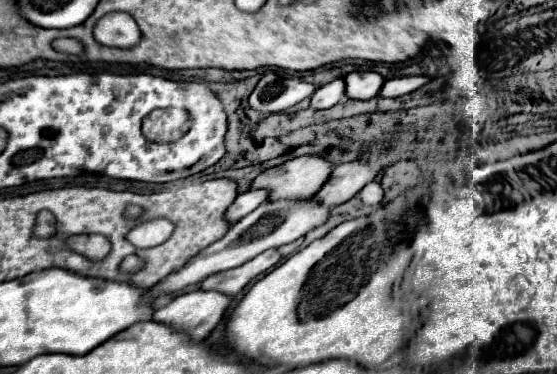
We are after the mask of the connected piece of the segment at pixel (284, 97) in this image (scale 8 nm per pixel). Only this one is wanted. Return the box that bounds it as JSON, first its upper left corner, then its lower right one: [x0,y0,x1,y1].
[249,71,319,115]

